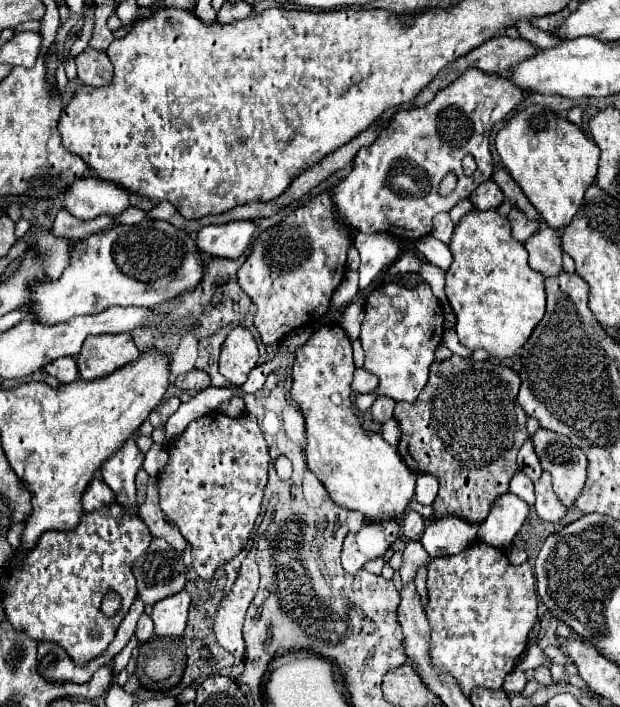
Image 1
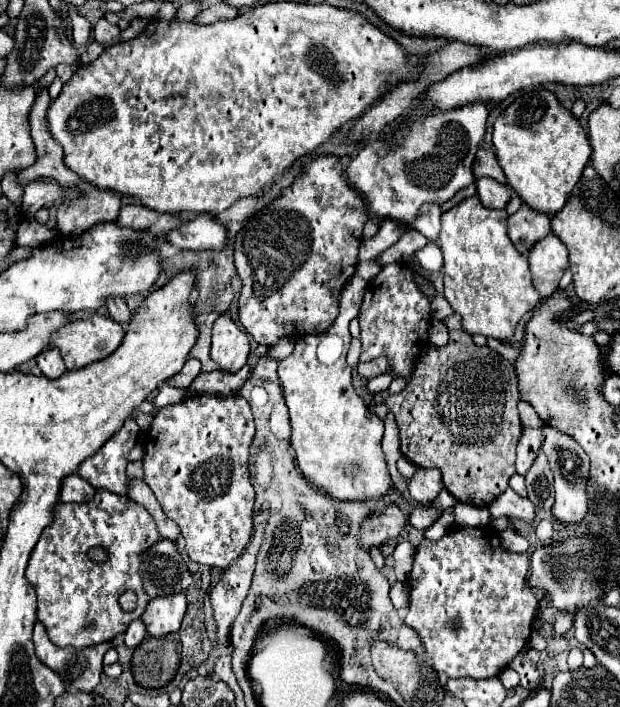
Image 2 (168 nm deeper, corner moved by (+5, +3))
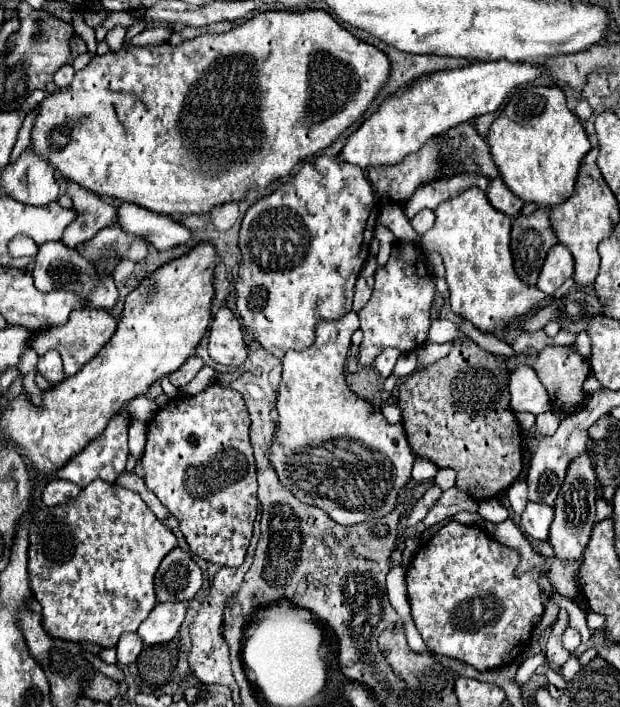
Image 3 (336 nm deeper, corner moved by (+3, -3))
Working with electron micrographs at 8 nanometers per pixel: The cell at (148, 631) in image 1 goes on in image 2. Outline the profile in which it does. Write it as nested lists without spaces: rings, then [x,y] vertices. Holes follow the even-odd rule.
[[[133,620],[133,622],[127,626],[127,630],[125,630],[123,642],[125,642],[127,648],[135,648],[135,646],[145,638],[145,634],[147,634],[147,630],[145,630],[143,622],[141,622],[141,620]]]

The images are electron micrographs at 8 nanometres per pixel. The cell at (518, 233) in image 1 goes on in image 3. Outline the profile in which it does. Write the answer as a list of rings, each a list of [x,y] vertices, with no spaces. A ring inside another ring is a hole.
[[[537,208],[529,216],[517,216],[511,230],[511,254],[519,278],[527,284],[535,284],[547,252],[555,244],[557,236],[545,208]]]

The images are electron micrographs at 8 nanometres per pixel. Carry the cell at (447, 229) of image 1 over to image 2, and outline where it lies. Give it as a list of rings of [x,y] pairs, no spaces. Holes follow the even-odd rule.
[[[423,204],[419,208],[419,218],[415,218],[415,230],[419,230],[421,234],[425,234],[431,240],[437,240],[439,228],[441,228],[441,208],[439,204]]]

